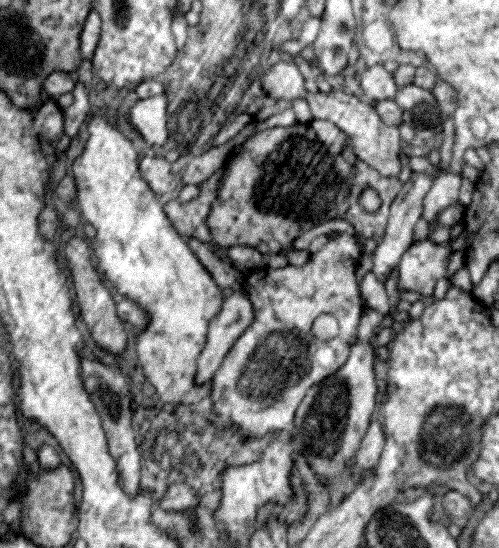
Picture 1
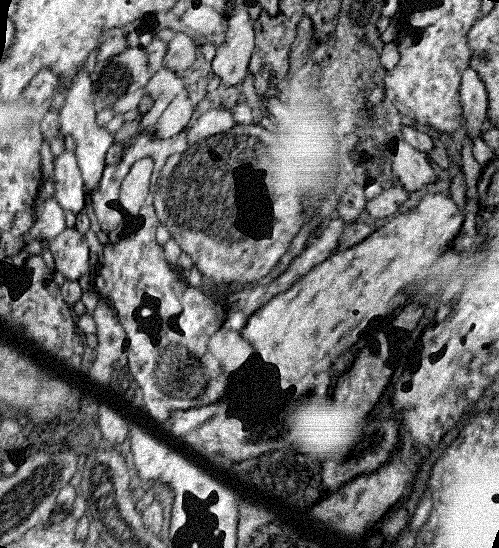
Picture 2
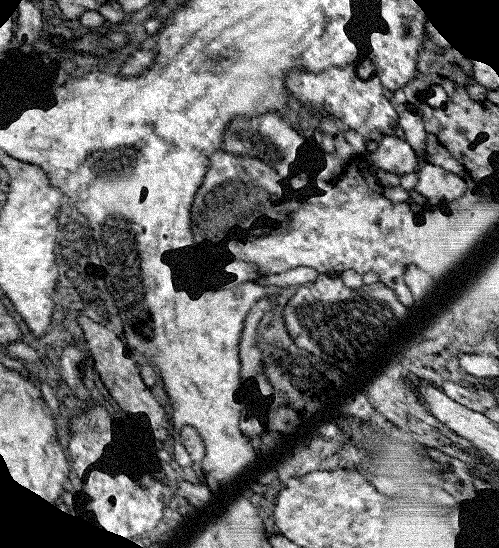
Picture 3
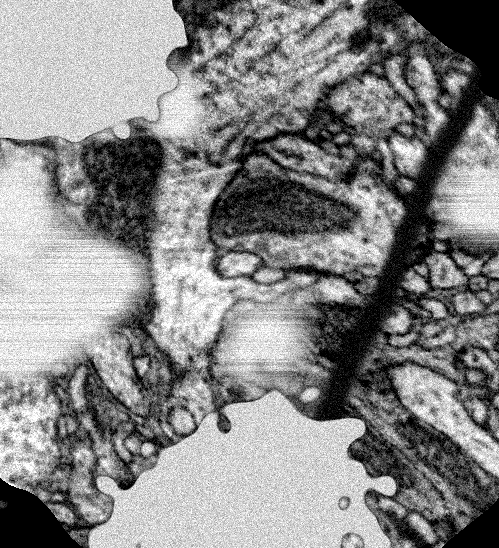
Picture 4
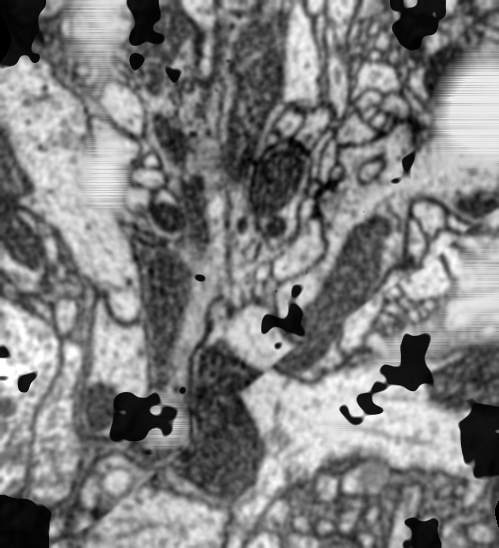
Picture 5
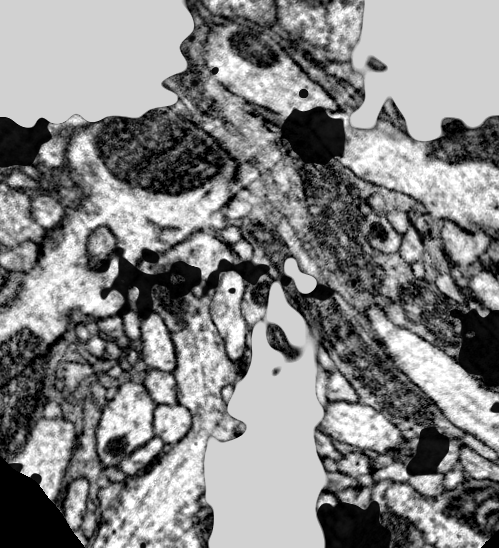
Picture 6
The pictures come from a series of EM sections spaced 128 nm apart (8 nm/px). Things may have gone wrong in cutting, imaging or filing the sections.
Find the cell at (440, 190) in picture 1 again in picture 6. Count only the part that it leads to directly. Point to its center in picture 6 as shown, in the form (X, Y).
(174, 422)

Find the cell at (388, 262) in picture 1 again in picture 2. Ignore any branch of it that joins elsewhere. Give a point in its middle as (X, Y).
(78, 117)

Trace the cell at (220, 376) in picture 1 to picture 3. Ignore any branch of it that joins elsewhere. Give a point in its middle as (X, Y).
(246, 212)

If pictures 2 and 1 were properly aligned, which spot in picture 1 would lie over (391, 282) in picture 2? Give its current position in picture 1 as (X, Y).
(110, 235)

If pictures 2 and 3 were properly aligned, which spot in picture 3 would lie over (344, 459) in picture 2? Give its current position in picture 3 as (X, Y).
(75, 319)

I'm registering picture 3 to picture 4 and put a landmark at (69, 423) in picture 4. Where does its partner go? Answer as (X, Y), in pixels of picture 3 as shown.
(70, 432)

